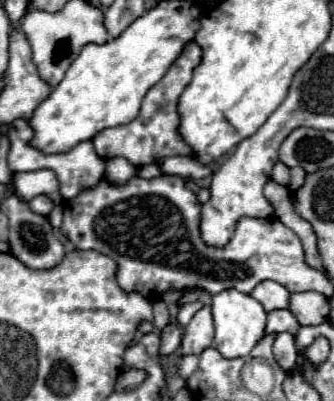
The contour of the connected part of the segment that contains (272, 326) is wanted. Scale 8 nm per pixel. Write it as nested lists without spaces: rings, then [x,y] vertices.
[[[281,309],[281,311],[271,311],[269,317],[267,317],[267,327],[265,327],[265,335],[271,335],[271,333],[281,333],[281,331],[287,331],[291,335],[295,335],[299,331],[299,323],[297,319],[293,317],[291,311],[287,309]]]

